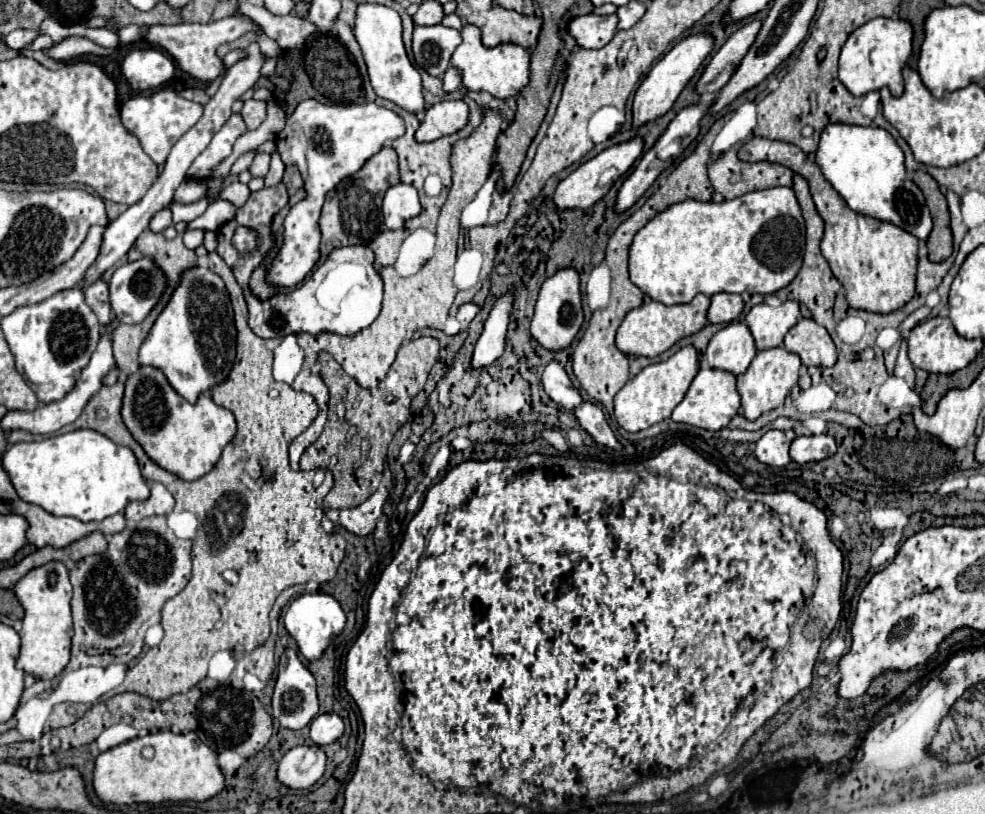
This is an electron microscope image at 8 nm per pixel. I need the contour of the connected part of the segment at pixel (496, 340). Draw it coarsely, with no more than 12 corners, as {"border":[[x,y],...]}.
{"border":[[512,293],[496,301],[476,341],[474,367],[504,353]]}

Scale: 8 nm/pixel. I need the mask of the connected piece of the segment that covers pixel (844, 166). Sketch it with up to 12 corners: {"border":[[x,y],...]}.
{"border":[[828,123],[816,163],[850,209],[928,237],[886,129]]}

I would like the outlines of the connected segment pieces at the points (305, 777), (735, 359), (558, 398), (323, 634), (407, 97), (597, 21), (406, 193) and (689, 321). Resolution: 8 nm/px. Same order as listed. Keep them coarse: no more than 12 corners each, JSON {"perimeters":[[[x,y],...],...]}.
{"perimeters":[[[318,745],[290,749],[278,779],[308,789],[322,775],[326,755]],[[732,321],[708,343],[710,367],[740,375],[756,355],[750,329]],[[558,361],[546,365],[546,395],[568,411],[584,403]],[[304,593],[284,615],[308,661],[342,633],[346,617],[332,595]],[[358,5],[354,35],[376,95],[424,111],[400,15]],[[580,15],[568,33],[580,47],[602,49],[616,15]],[[392,185],[382,213],[388,229],[420,213],[416,189]],[[646,299],[616,333],[622,353],[658,357],[706,325],[710,299]]]}

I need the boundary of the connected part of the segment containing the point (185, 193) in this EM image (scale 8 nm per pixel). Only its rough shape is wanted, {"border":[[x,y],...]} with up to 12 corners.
{"border":[[186,179],[174,203],[190,205],[206,197],[206,183]]}

